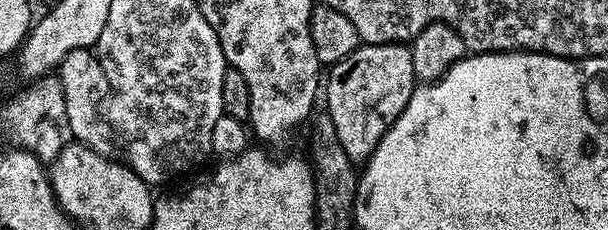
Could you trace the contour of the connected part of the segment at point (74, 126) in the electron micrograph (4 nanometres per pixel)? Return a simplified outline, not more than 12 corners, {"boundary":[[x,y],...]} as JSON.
{"boundary":[[84,47],[56,74],[71,136],[113,156],[116,136],[103,114],[110,86]]}

